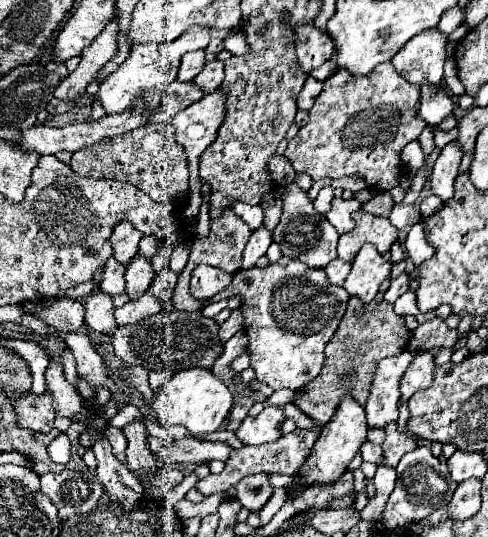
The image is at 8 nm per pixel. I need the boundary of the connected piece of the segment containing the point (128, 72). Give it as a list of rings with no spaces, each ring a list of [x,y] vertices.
[[[194,26],[188,32],[184,32],[180,38],[176,38],[174,42],[136,44],[130,48],[130,56],[124,60],[124,64],[114,74],[110,74],[108,78],[100,82],[96,100],[102,104],[106,114],[122,114],[124,110],[140,110],[140,114],[156,112],[166,86],[176,80],[182,54],[190,50],[206,48],[212,38],[226,38],[232,32],[236,30],[208,30],[204,26]]]

